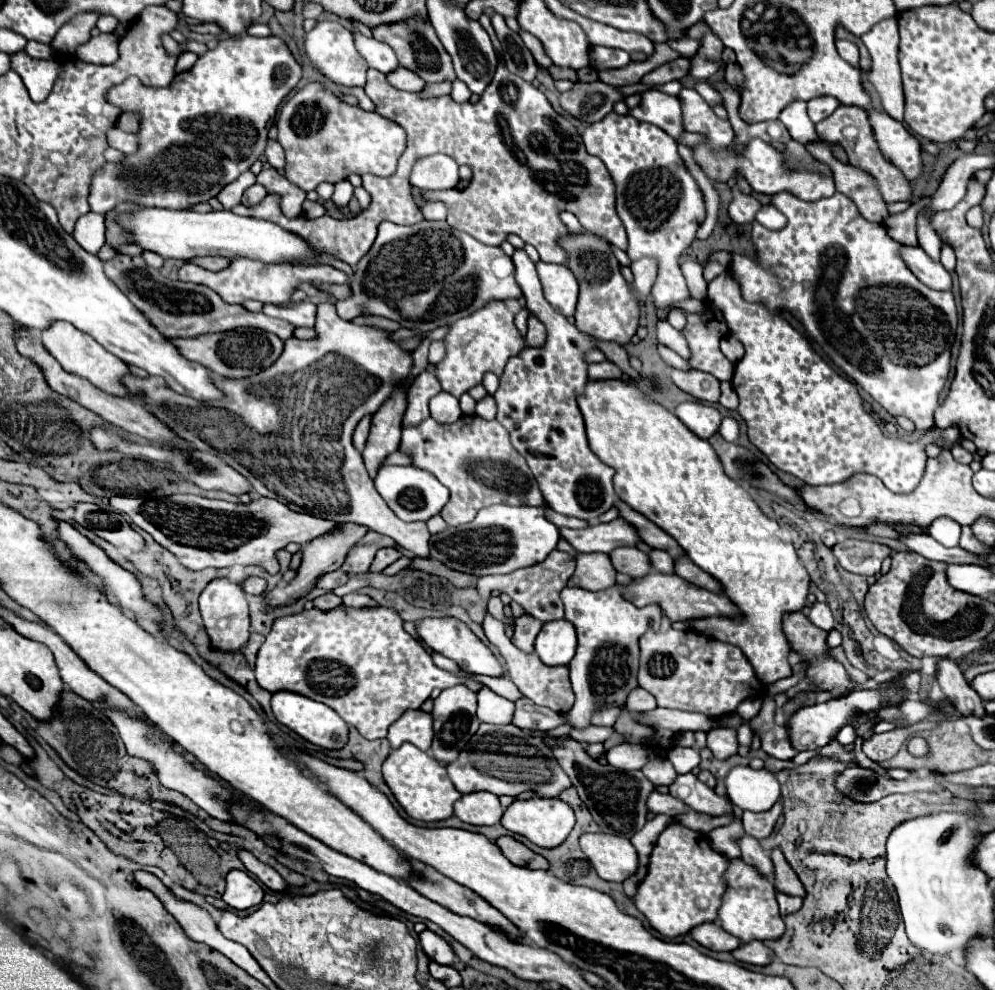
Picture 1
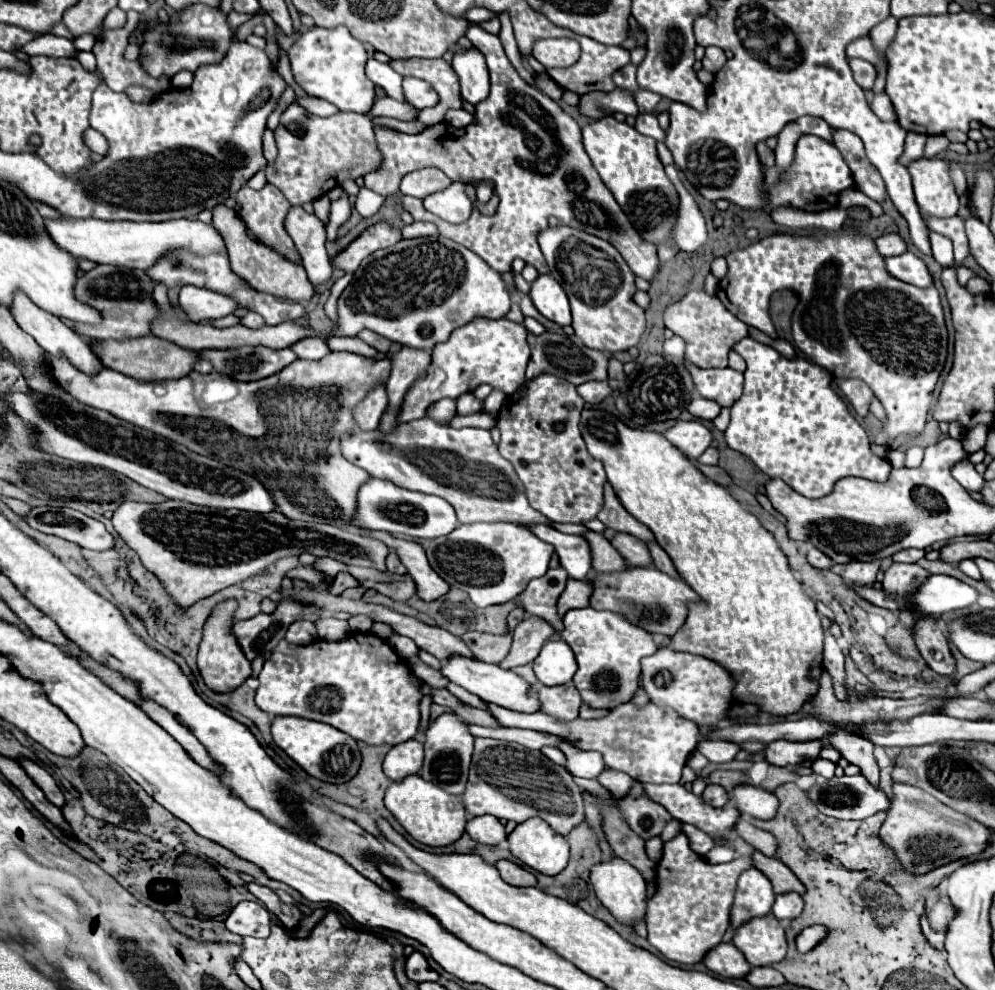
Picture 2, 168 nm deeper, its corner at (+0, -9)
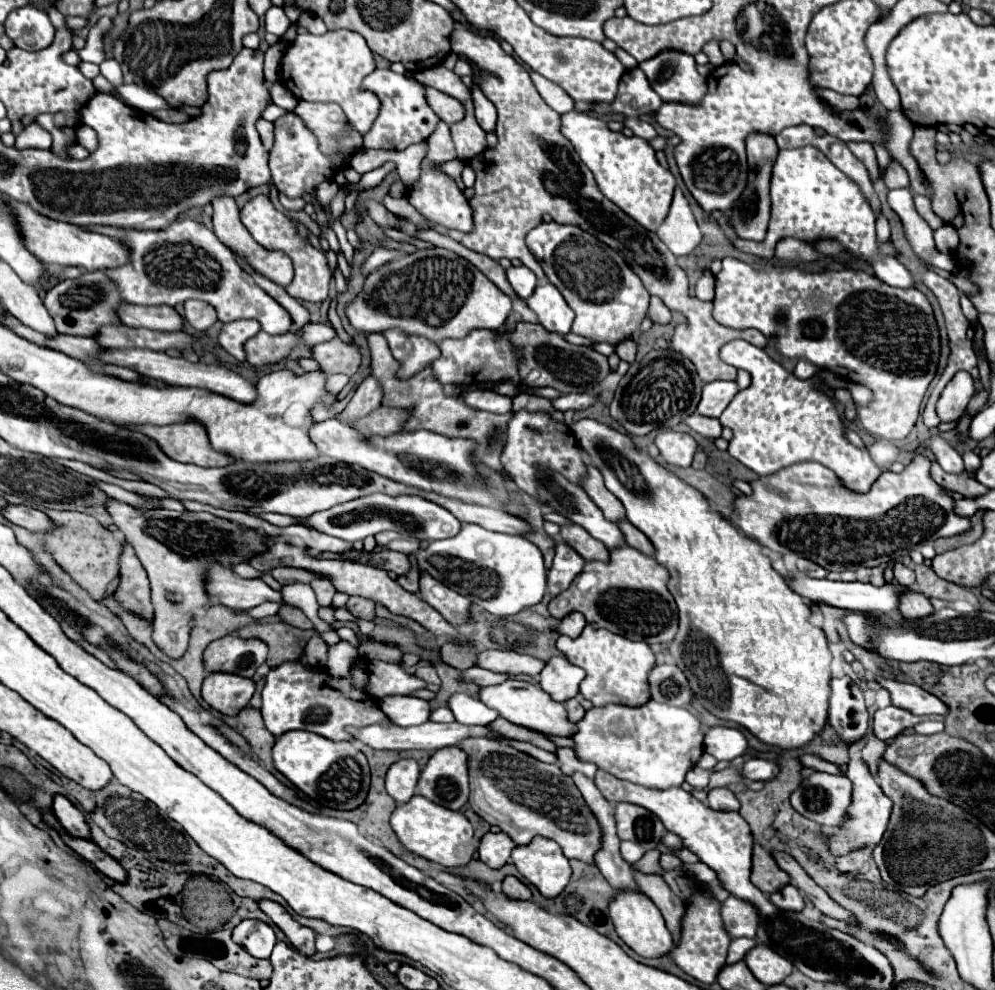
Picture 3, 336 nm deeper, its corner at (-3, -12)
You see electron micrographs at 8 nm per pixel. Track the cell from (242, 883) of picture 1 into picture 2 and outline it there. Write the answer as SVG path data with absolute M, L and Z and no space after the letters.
M239 902L225 922L229 932L243 938L267 938L271 932L271 914L259 902Z

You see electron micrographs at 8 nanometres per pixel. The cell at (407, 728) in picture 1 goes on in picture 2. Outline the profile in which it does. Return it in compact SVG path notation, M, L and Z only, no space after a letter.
M407 740L389 750L383 762L383 772L389 780L401 782L411 774L419 774L423 766L423 744L419 740Z

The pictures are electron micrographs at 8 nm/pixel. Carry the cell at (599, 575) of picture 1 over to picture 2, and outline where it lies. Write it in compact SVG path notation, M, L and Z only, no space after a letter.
M569 580L567 588L557 600L557 612L559 618L563 618L569 610L575 608L587 608L589 606L589 596L591 596L591 584L583 580Z

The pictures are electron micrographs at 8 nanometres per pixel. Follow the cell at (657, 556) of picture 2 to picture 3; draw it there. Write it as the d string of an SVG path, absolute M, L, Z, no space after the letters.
M622 521L620 529L626 535L626 541L630 547L640 549L642 553L654 557L654 545L650 545L650 541L646 541L646 535L640 529L634 529L634 525L630 525L630 521Z

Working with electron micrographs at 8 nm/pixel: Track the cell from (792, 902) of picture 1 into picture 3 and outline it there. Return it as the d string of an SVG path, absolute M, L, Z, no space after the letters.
M786 885L778 893L772 893L770 901L782 911L802 911L804 909L804 899L794 885Z

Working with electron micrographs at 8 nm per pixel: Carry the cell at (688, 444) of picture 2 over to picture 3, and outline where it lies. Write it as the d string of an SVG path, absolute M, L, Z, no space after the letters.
M662 431L656 437L656 445L666 463L680 467L690 467L694 453L698 451L696 439L688 433L678 433L678 431Z

